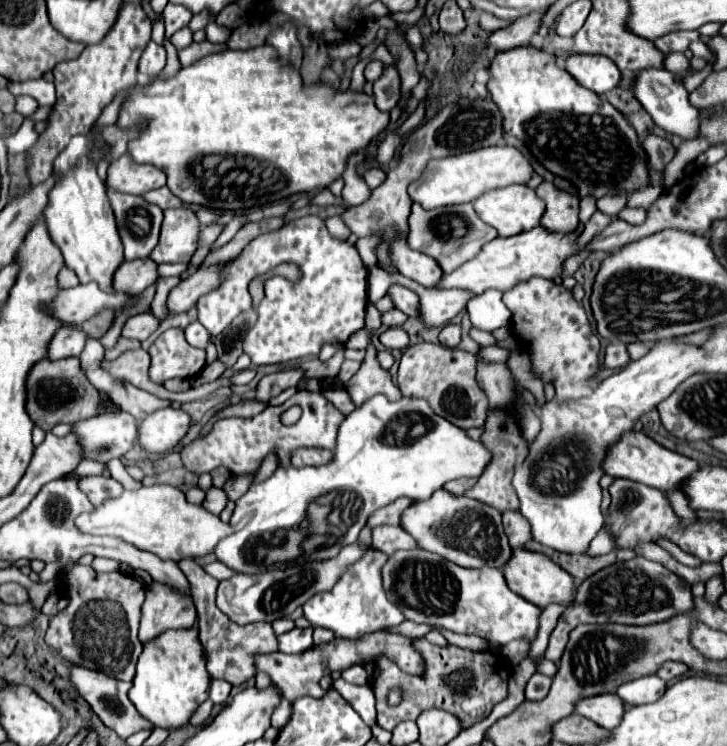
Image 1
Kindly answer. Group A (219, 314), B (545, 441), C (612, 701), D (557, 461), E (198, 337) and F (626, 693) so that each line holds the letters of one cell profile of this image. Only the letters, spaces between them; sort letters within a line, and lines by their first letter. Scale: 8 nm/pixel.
A
B D
C
E
F

